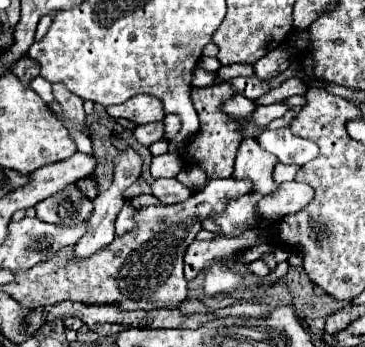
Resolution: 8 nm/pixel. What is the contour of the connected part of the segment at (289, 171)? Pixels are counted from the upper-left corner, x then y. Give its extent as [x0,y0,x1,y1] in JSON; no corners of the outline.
[273,163,299,185]

